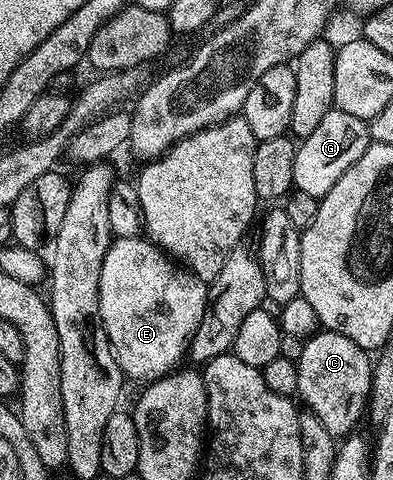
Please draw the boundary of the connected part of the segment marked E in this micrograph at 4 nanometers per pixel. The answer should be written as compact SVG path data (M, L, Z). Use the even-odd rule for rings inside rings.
M133 235L132 237L124 237L123 239L114 239L110 244L108 253L104 257L104 265L100 269L100 317L104 329L108 333L108 341L110 347L114 351L116 361L120 365L123 376L134 379L146 379L145 381L153 381L164 375L170 374L179 366L181 359L187 358L190 350L190 342L196 333L196 329L200 329L200 321L204 317L204 309L206 308L206 292L208 290L207 280L196 277L192 272L186 270L185 267L179 265L175 260L171 259L162 248L151 243L149 238Z

